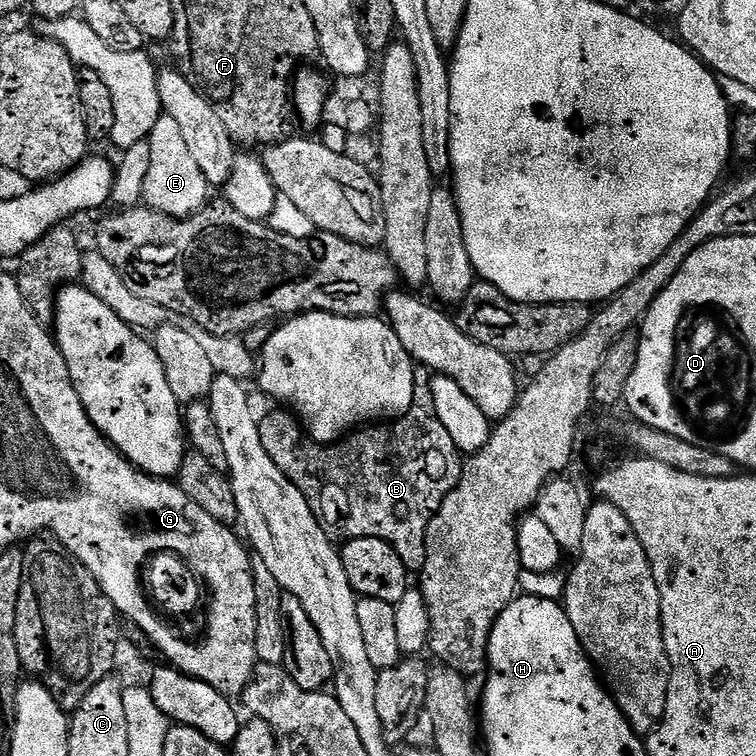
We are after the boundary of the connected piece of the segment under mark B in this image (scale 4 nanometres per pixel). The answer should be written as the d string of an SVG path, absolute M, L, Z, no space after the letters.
M417 367L414 398L405 416L379 426L361 427L335 444L315 444L308 439L299 419L291 411L272 412L260 420L260 437L262 446L266 446L266 454L270 454L278 470L282 470L282 474L286 474L286 478L290 478L290 482L302 490L325 534L336 542L358 538L386 540L412 574L418 574L424 568L426 530L432 517L444 499L456 489L464 472L462 454L454 446L454 438L446 434L446 426L442 426L434 410L432 378L433 373L427 368Z

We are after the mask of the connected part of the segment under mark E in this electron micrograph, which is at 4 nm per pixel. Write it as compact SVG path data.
M161 114L147 142L150 146L150 174L146 176L143 203L167 216L181 218L202 211L210 200L210 185L206 174L198 168L198 162L194 162L178 122Z

